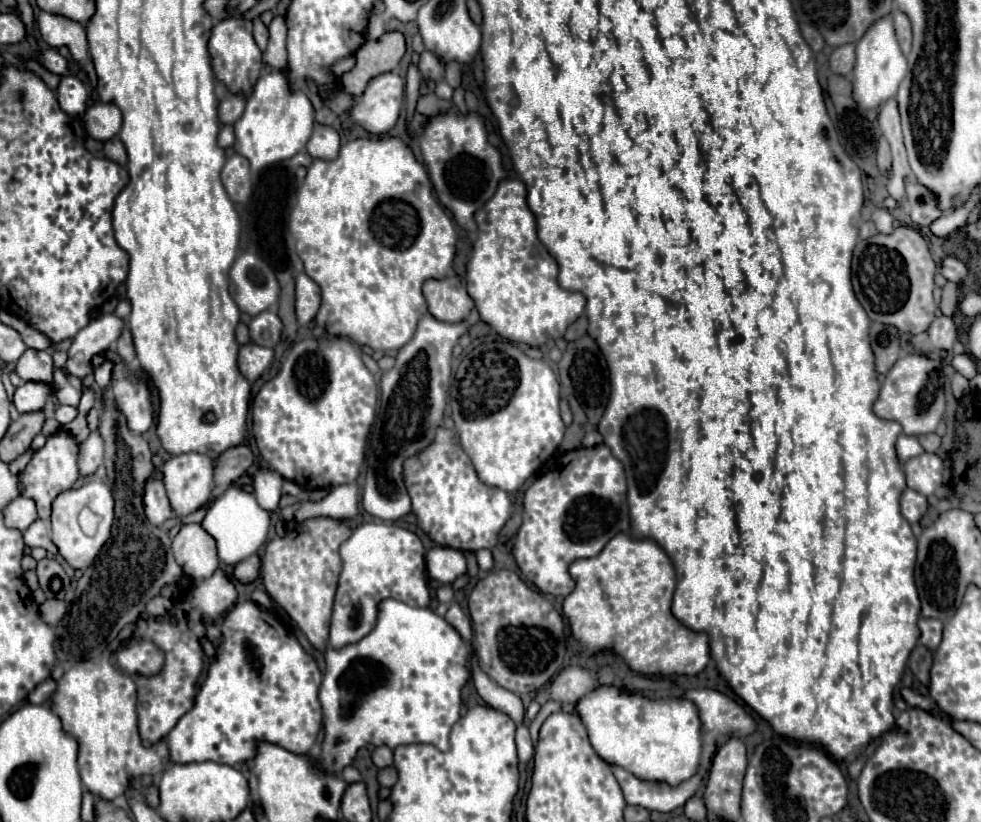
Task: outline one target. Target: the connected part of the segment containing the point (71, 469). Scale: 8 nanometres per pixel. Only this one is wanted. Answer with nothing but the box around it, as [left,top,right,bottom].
[19,429,79,519]

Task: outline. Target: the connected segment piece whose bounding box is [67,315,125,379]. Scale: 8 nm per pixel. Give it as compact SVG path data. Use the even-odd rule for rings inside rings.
M101 315L89 321L87 327L83 327L71 347L69 347L69 361L67 371L79 379L83 379L87 373L91 373L91 357L103 353L115 341L119 339L119 333L123 331L125 321L117 315Z

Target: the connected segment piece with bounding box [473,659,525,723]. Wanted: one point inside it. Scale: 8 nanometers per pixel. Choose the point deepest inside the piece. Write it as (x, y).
(497, 697)

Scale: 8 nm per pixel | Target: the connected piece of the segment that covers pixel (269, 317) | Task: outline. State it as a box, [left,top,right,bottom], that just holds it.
[249,311,281,347]

